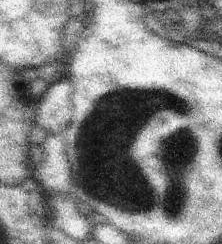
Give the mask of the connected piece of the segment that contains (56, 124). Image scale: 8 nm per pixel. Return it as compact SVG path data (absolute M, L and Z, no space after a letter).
M62 78L51 84L41 97L36 121L42 134L62 134L68 129L73 116L73 83Z

